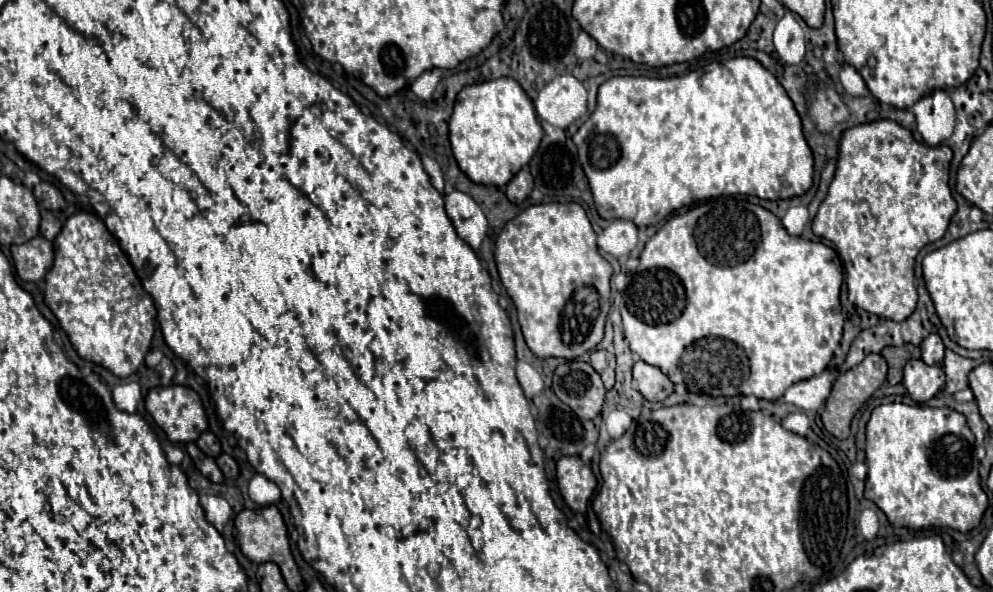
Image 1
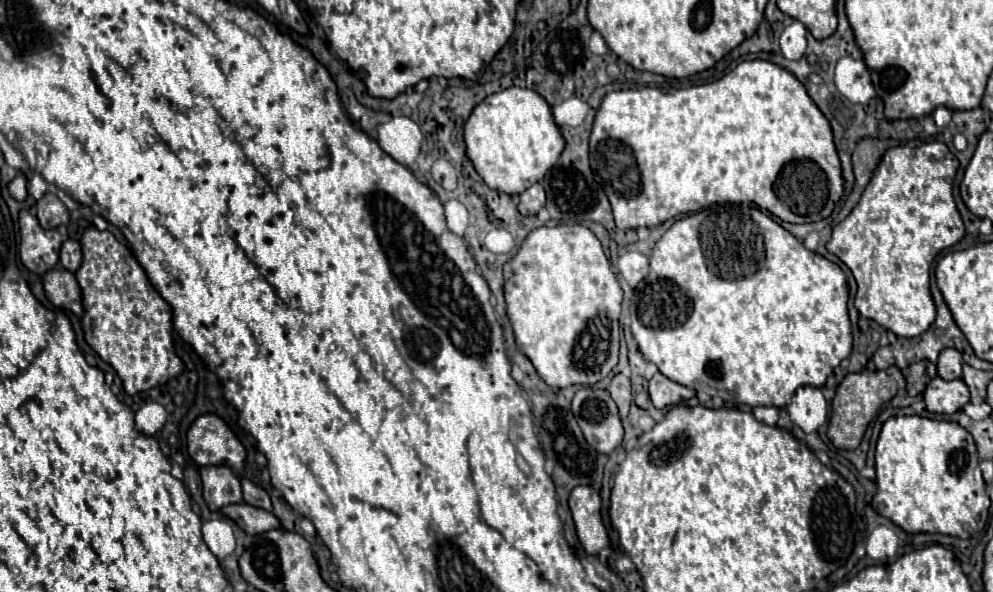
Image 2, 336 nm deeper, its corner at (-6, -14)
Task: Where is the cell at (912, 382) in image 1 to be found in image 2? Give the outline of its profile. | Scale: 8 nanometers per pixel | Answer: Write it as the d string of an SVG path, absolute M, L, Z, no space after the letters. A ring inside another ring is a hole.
M933 378L925 388L925 406L933 414L953 414L959 412L969 402L969 390L963 380L943 380Z

